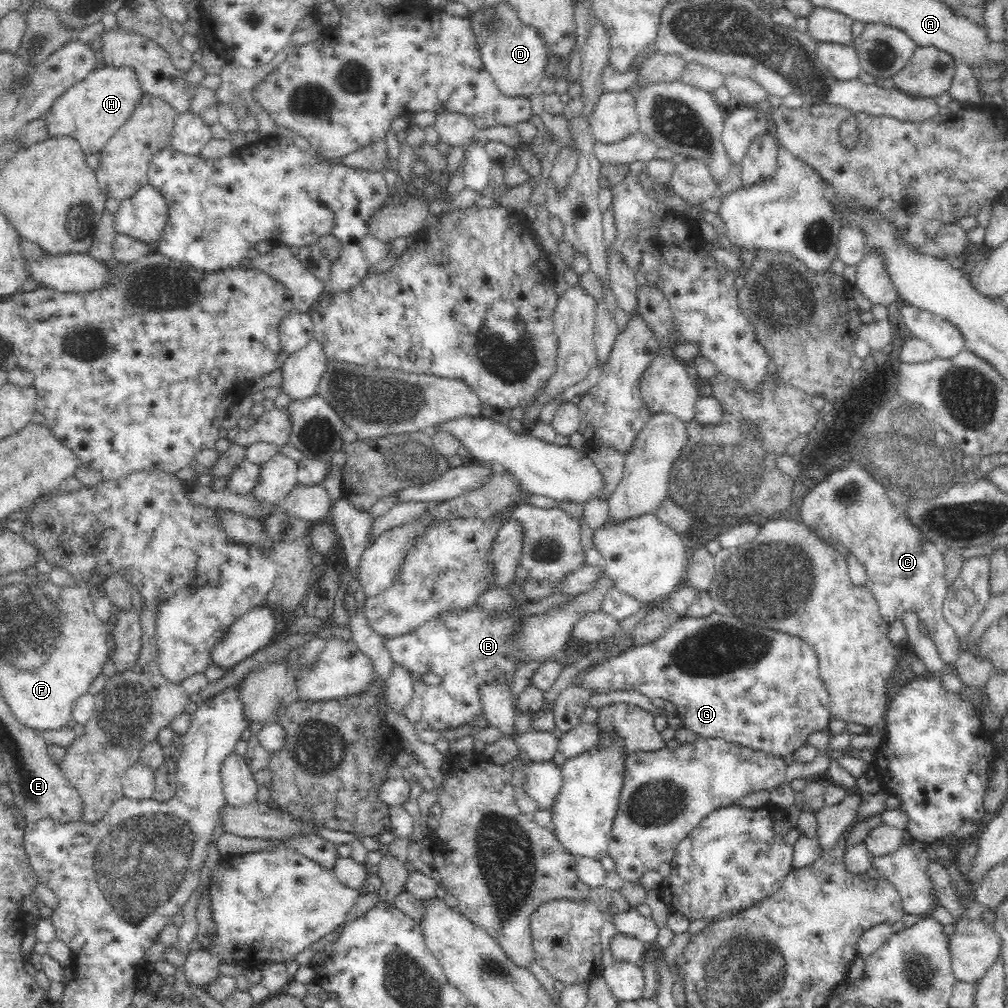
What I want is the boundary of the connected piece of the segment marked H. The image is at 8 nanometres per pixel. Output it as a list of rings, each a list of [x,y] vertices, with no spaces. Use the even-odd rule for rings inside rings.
[[[99,63],[86,78],[66,89],[52,104],[46,113],[49,137],[72,136],[85,155],[100,153],[110,138],[129,122],[145,95],[132,67],[116,68]]]

